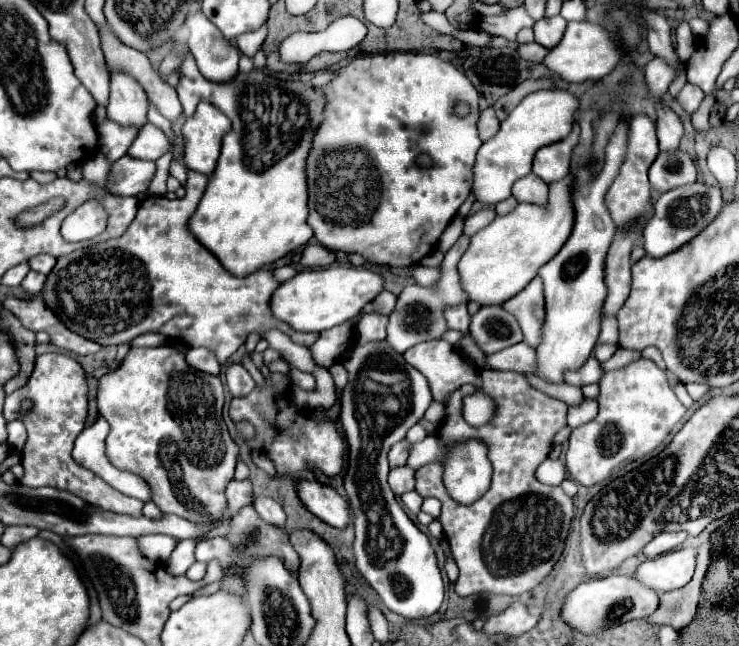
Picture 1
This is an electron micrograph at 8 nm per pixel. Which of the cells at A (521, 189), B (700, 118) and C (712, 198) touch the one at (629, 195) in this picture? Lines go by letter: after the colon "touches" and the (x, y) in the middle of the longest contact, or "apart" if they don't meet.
A: apart
B: apart
C: touches (651, 217)

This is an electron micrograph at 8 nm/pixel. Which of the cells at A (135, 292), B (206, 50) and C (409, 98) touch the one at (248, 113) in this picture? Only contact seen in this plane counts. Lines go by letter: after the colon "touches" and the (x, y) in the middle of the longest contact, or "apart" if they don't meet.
A: touches (208, 249)
B: touches (205, 77)
C: touches (304, 165)

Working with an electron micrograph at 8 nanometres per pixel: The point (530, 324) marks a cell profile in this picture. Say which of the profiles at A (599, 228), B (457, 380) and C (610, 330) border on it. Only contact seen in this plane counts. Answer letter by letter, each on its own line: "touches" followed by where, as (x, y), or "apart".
A: touches (543, 310)
B: apart
C: apart

